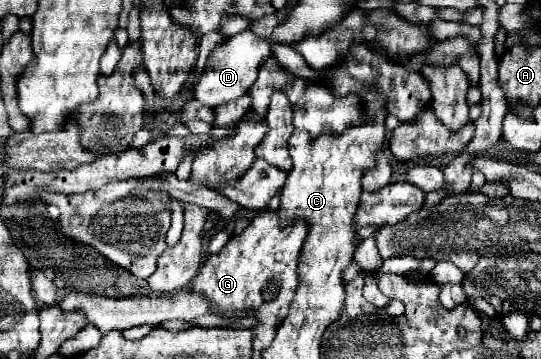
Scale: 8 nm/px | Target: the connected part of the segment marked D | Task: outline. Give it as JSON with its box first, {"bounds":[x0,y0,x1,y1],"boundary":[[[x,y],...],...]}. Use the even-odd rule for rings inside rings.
{"bounds":[194,30,272,108],"boundary":[[[246,30],[242,34],[236,34],[228,40],[224,40],[222,44],[216,44],[214,50],[210,52],[208,58],[208,68],[200,74],[200,80],[194,82],[194,98],[210,108],[232,102],[240,96],[244,96],[248,92],[248,88],[254,84],[258,68],[272,58],[272,48],[270,48],[270,40],[264,40],[260,36],[256,36],[254,32]]]}

